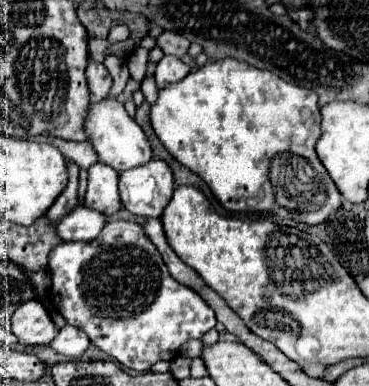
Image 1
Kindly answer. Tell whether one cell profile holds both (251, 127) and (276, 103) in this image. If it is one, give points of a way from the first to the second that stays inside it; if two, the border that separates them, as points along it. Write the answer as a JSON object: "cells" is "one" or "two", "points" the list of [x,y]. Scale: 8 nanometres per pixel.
{"cells":"one","points":[[263,114]]}

